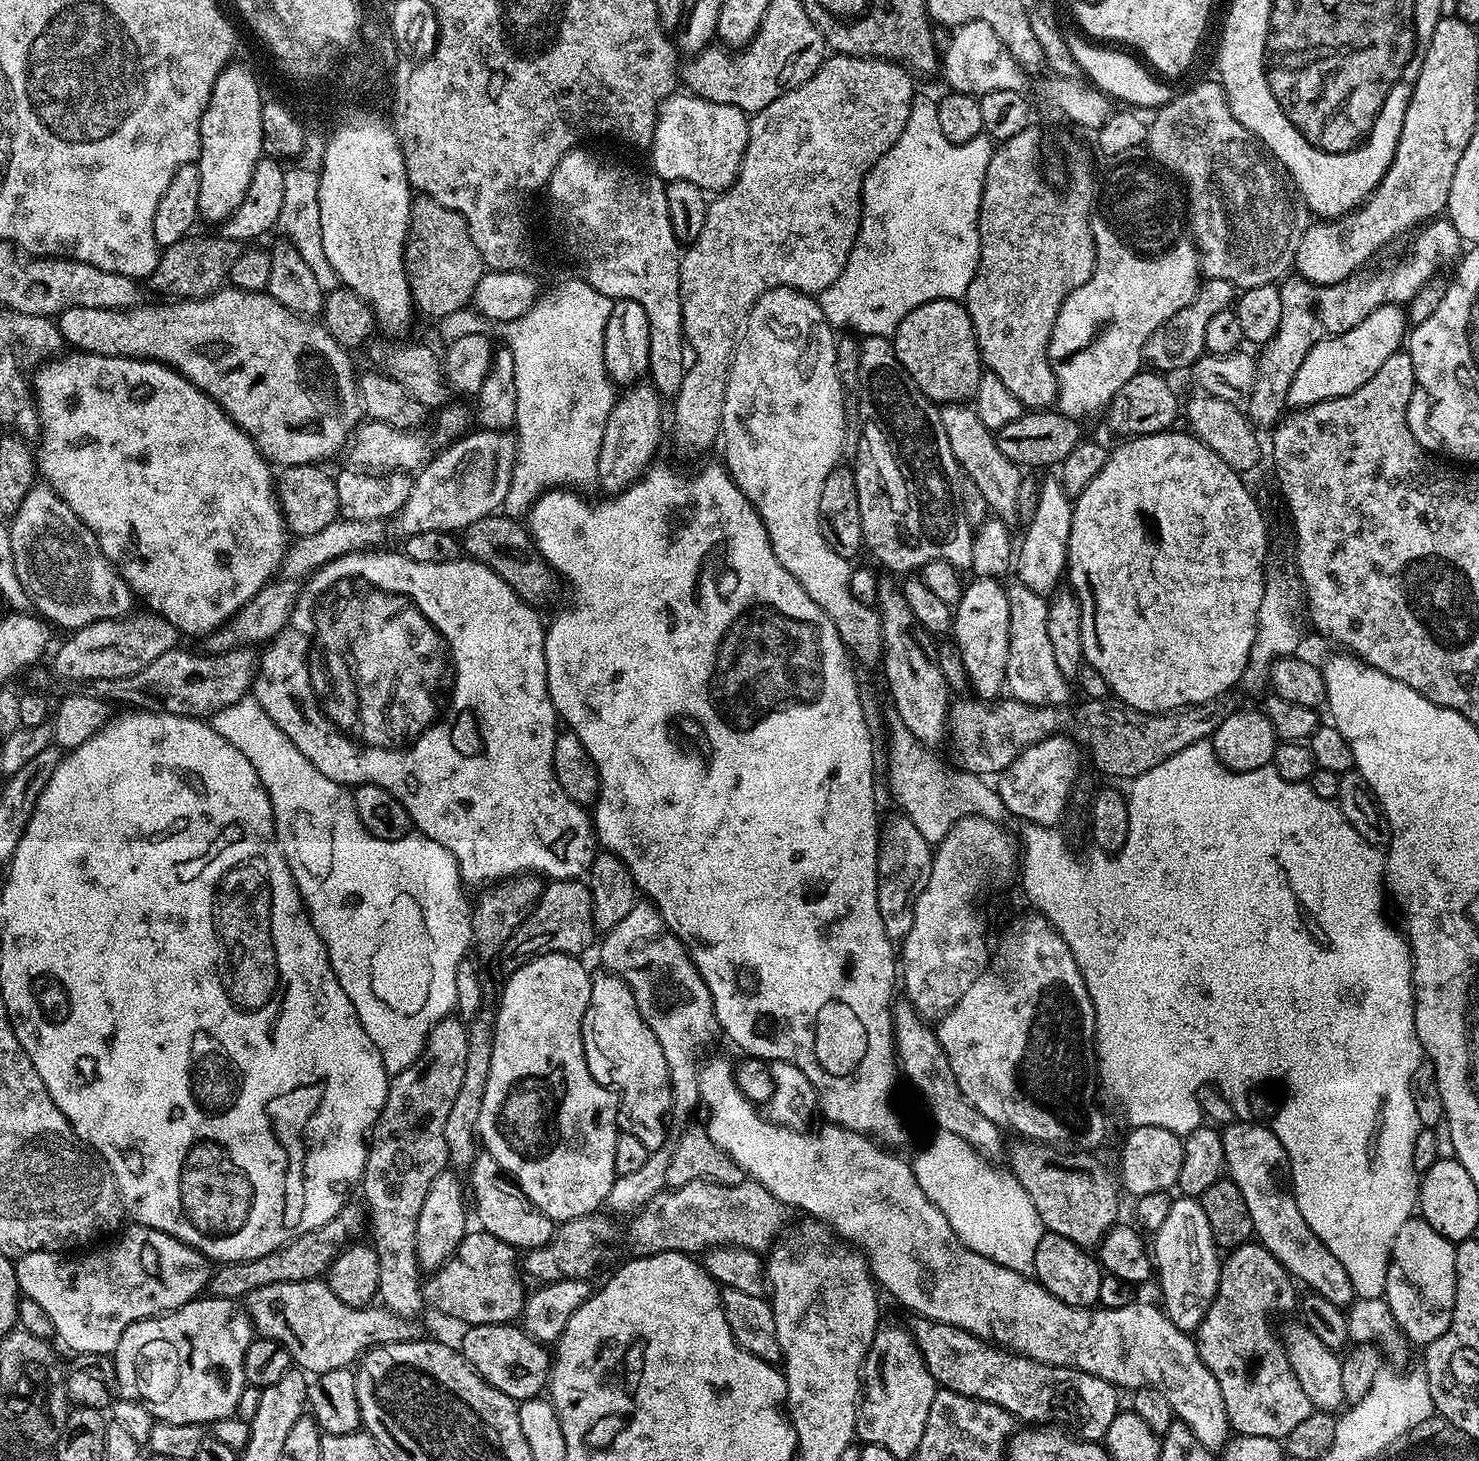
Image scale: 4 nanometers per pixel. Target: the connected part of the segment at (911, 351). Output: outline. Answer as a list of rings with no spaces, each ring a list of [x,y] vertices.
[[[931,300],[919,304],[898,326],[896,357],[929,400],[937,405],[968,402],[975,397],[982,361],[967,307],[958,300]]]

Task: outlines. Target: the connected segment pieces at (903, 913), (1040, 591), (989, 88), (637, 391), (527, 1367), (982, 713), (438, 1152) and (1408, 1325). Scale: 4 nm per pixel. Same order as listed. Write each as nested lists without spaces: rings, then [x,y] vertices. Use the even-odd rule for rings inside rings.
[[[896,815],[880,832],[877,849],[878,910],[882,914],[882,926],[893,942],[902,942],[914,926],[913,905],[918,893],[930,880],[933,847],[914,828],[907,816]]]
[[[1052,476],[1052,478],[1048,478],[1045,481],[1042,480],[1039,485],[1038,507],[1034,512],[1033,518],[1031,518],[1031,522],[1025,527],[1024,540],[1021,544],[1019,541],[1014,570],[1016,575],[1018,574],[1017,579],[1019,583],[1026,585],[1028,589],[1039,596],[1048,598],[1059,589],[1060,584],[1058,582],[1063,579],[1065,570],[1067,569],[1070,526],[1073,524],[1073,503],[1057,477]]]
[[[975,20],[961,24],[952,36],[950,50],[942,53],[942,73],[944,72],[944,80],[951,91],[979,98],[998,90],[1019,92],[1025,87],[1025,69],[1017,64],[998,34],[994,34],[994,30],[986,26],[986,22]]]
[[[642,379],[627,385],[615,397],[613,409],[606,419],[602,446],[598,451],[597,481],[599,486],[605,488],[605,493],[623,492],[635,480],[640,479],[645,470],[657,459],[660,427],[664,424],[663,418],[660,417],[660,396],[661,389],[647,379]]]
[[[515,1323],[474,1324],[463,1329],[464,1337],[458,1351],[470,1366],[490,1386],[502,1390],[511,1400],[535,1400],[548,1387],[548,1374],[552,1371],[552,1356],[545,1345],[528,1336],[523,1327]]]
[[[1000,698],[993,704],[971,699],[953,699],[949,703],[946,736],[949,741],[952,739],[953,754],[960,756],[959,767],[975,776],[992,778],[1005,772],[1018,754],[1067,729],[1064,727],[1068,724],[1069,709],[1064,706],[1038,706],[1011,698]]]
[[[452,1014],[433,1026],[416,1061],[391,1077],[386,1102],[366,1144],[368,1157],[358,1188],[364,1191],[370,1232],[372,1228],[370,1243],[378,1258],[378,1300],[404,1320],[415,1321],[416,1315],[426,1308],[420,1281],[422,1269],[416,1257],[418,1214],[422,1202],[426,1202],[430,1182],[449,1167],[444,1134],[446,1114],[450,1114],[450,1106],[454,1106],[454,1098],[462,1087],[467,1037],[465,1021]]]
[[[1413,1218],[1394,1238],[1392,1259],[1382,1296],[1388,1301],[1400,1331],[1413,1345],[1427,1346],[1448,1333],[1456,1306],[1456,1244],[1444,1239],[1422,1218]]]

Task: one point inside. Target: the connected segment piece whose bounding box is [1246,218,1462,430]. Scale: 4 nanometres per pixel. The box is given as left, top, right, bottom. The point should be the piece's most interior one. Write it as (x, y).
(1311, 312)

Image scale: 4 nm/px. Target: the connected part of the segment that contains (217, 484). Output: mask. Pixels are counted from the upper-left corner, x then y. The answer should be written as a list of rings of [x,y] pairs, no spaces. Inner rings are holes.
[[[72,350],[69,351],[69,353],[69,356],[61,355],[59,358],[53,359],[51,363],[43,367],[36,374],[38,375],[37,378],[36,375],[34,378],[36,412],[40,415],[38,447],[34,452],[39,475],[43,477],[49,488],[53,488],[55,492],[62,497],[66,502],[66,506],[70,506],[70,510],[74,510],[74,514],[78,514],[78,518],[82,518],[82,522],[96,535],[96,540],[100,544],[102,554],[115,566],[116,571],[119,572],[121,578],[127,582],[128,587],[132,589],[133,593],[135,593],[139,599],[141,596],[141,598],[148,603],[145,605],[147,605],[151,611],[156,612],[160,616],[164,616],[166,622],[170,622],[170,626],[176,628],[177,633],[184,635],[185,632],[188,636],[203,638],[207,636],[209,632],[225,624],[242,605],[246,602],[250,602],[250,598],[254,598],[254,594],[258,594],[258,590],[262,590],[265,584],[273,579],[274,573],[279,569],[280,560],[284,557],[284,550],[290,543],[290,533],[284,523],[284,514],[280,511],[280,502],[276,498],[274,472],[271,472],[273,469],[270,467],[269,461],[265,460],[262,453],[256,449],[256,443],[224,413],[222,406],[218,406],[218,402],[214,402],[214,398],[210,398],[205,392],[198,390],[198,386],[191,384],[191,382],[188,381],[181,372],[177,372],[175,368],[169,368],[167,364],[160,364],[157,360],[137,360],[135,356],[99,356],[93,352],[82,352],[79,350]]]

